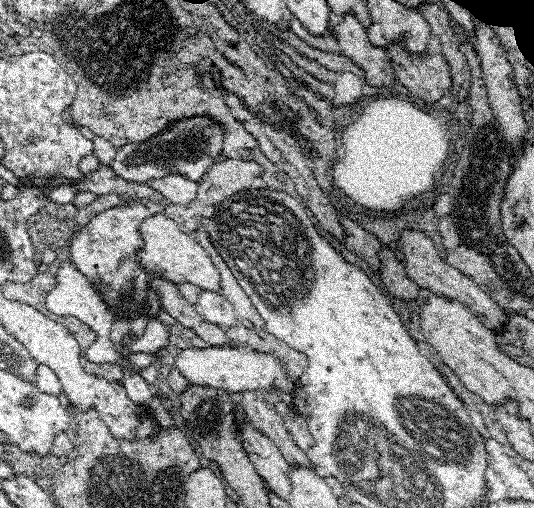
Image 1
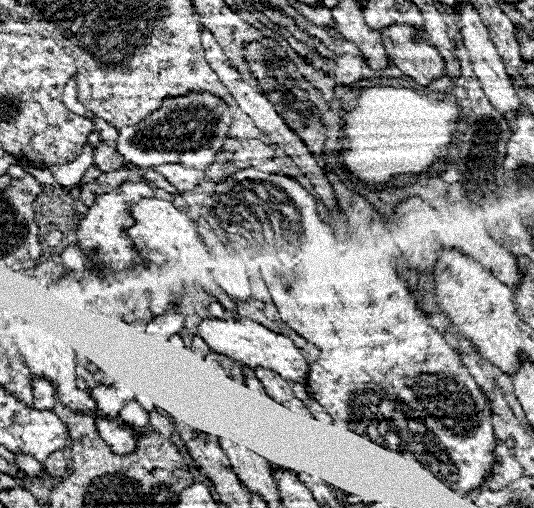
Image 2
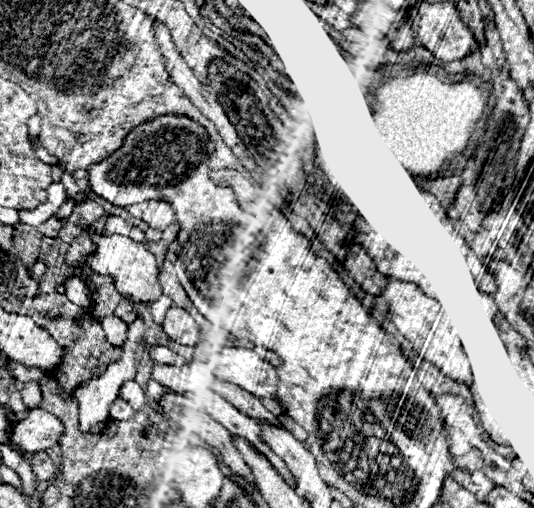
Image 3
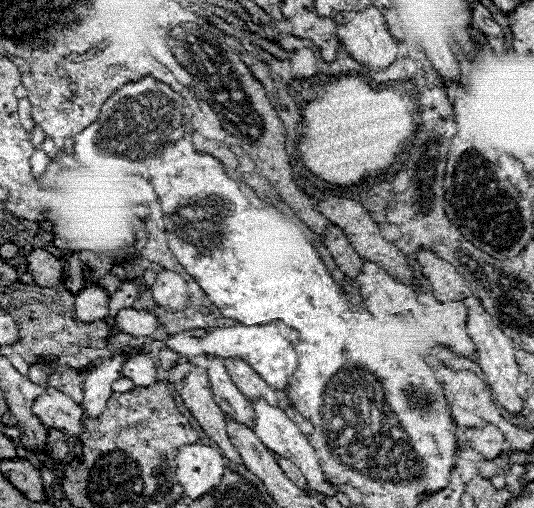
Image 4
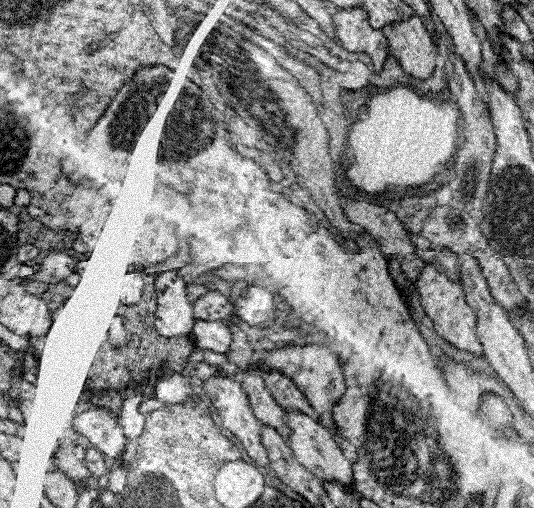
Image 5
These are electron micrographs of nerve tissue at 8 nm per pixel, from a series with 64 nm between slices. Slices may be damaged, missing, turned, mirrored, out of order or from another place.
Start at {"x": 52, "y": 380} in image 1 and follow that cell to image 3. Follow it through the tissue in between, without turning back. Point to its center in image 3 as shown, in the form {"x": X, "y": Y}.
{"x": 31, "y": 392}

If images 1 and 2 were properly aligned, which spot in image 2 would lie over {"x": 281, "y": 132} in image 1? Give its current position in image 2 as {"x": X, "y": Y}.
{"x": 283, "y": 116}

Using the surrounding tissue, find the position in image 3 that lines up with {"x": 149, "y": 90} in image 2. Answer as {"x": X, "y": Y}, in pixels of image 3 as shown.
{"x": 121, "y": 128}

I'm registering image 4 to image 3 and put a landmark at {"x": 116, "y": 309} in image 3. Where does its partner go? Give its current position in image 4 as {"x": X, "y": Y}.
{"x": 94, "y": 286}

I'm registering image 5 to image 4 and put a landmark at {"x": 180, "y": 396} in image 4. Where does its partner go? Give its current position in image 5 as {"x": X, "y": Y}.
{"x": 222, "y": 417}

